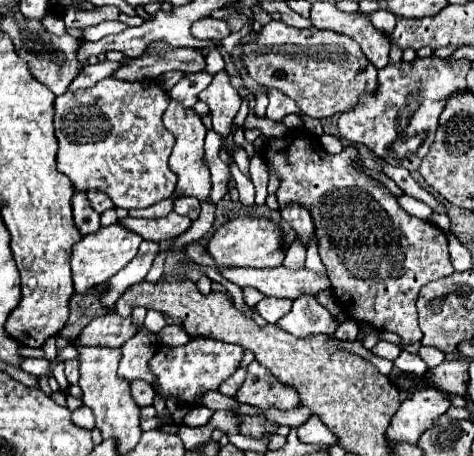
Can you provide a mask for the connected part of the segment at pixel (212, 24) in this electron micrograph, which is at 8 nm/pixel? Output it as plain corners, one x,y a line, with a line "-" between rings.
204,17
192,23
192,35
196,39
224,39
226,35
230,35
230,27
222,19

